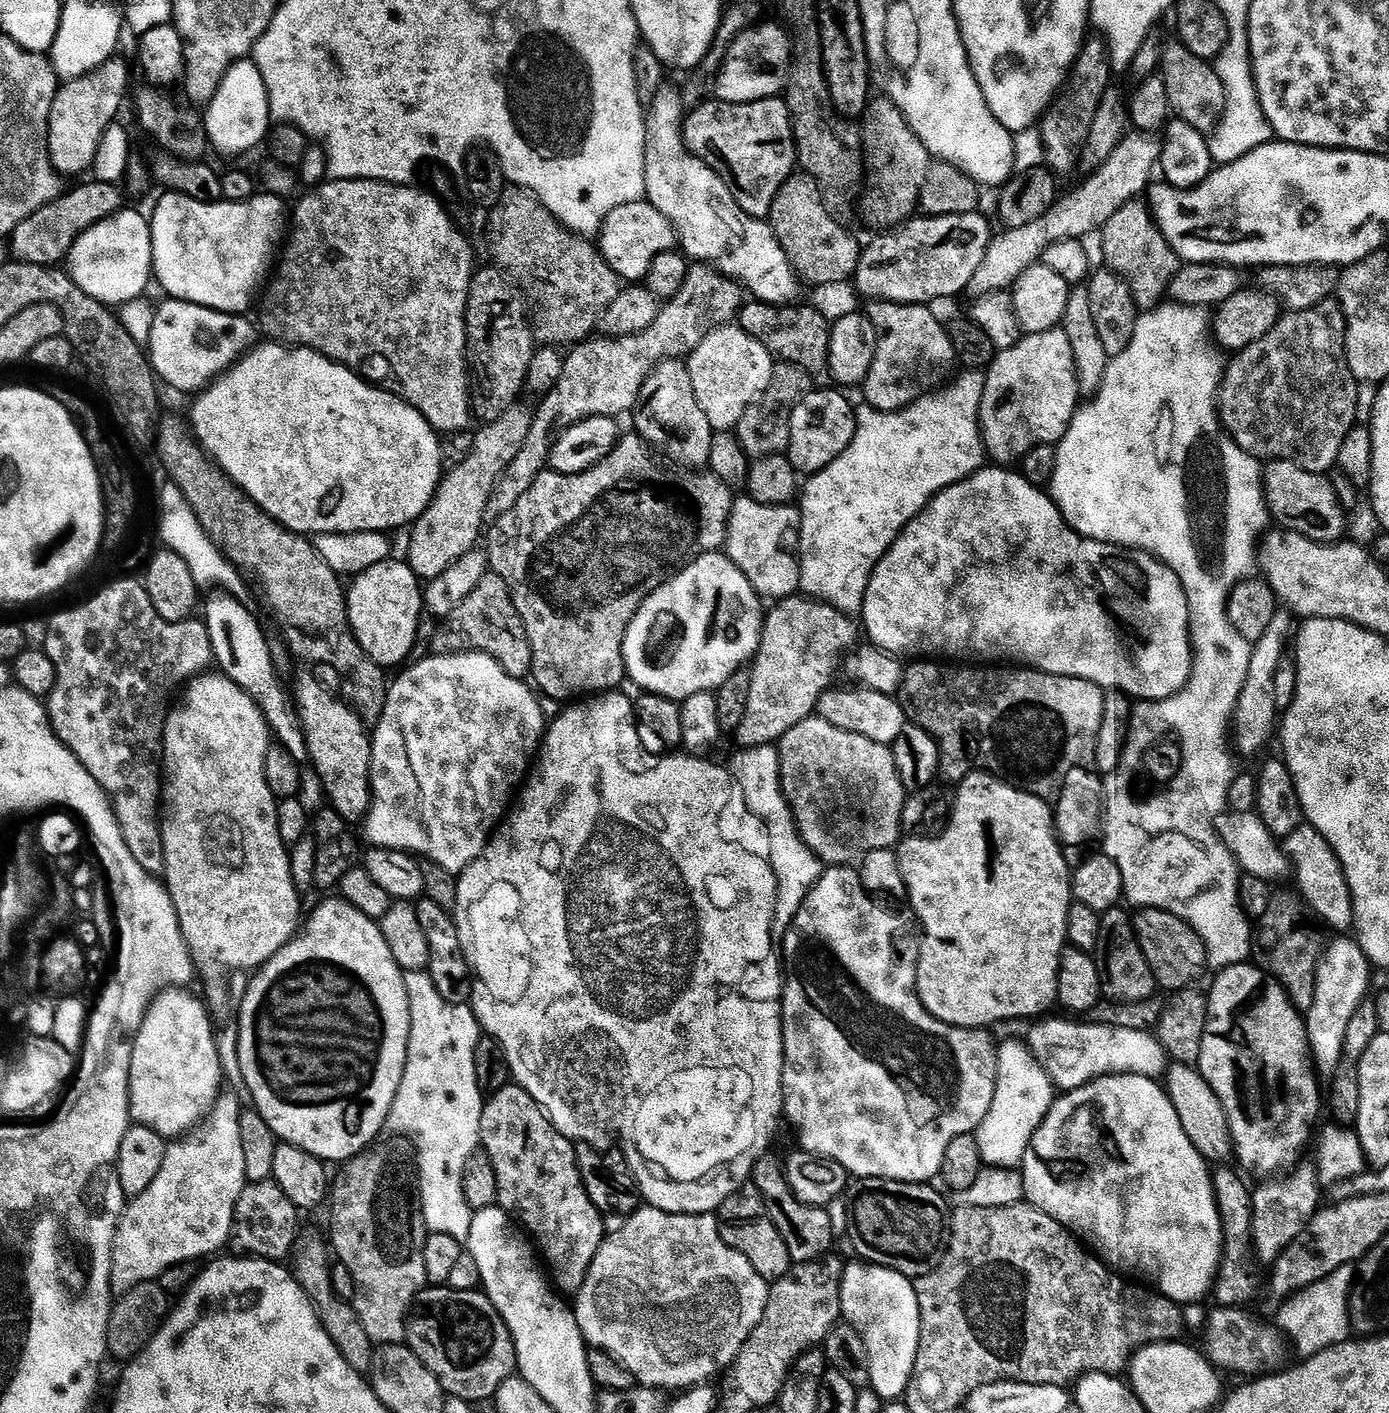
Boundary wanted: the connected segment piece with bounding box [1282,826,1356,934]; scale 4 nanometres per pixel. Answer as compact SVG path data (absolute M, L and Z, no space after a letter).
M1301 826L1283 841L1282 847L1291 860L1294 881L1297 884L1295 887L1299 895L1304 897L1304 903L1315 915L1317 912L1330 927L1337 928L1340 931L1337 933L1347 933L1344 931L1347 928L1349 931L1356 923L1352 895L1344 867L1340 865L1340 859L1334 854L1330 842L1326 842L1326 838L1316 828Z

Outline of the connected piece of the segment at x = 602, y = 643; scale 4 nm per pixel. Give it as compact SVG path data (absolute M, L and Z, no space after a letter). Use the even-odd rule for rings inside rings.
M620 470L616 480L612 478L612 484L602 484L600 492L588 504L576 506L576 508L584 508L584 510L576 518L572 518L570 522L566 522L566 524L562 524L558 528L554 524L534 524L530 534L524 534L524 536L512 534L503 542L496 542L491 545L490 554L506 554L506 546L510 546L510 542L511 544L518 544L520 550L522 550L520 558L526 560L524 578L520 580L520 584L509 586L508 589L512 595L514 606L522 618L528 641L532 647L531 679L536 679L537 685L535 684L535 687L541 693L544 691L550 699L572 702L577 698L588 698L593 694L603 694L619 689L623 685L620 683L625 683L626 680L624 670L624 639L626 638L626 632L630 622L636 617L636 612L644 605L645 598L654 590L658 590L658 586L665 584L668 577L682 571L687 564L694 563L696 559L705 556L708 552L719 552L727 545L728 523L731 521L734 505L734 489L726 482L722 482L722 478L718 478L710 470L684 470L681 473L681 476L676 476L672 480L671 496L670 493L663 492L662 489L655 488L652 484L644 484L639 488L639 483L630 483L628 479L622 476L622 470Z

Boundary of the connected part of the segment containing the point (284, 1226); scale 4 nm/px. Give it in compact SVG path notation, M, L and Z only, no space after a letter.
M265 1178L261 1184L249 1183L242 1198L238 1200L232 1223L230 1248L241 1257L257 1260L276 1260L279 1252L285 1258L291 1257L302 1232L300 1216L301 1213L294 1206L294 1202L290 1202L290 1198L286 1198L271 1179Z

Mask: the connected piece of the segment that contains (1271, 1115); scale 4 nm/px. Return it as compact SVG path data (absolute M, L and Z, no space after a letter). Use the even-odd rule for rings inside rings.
M1245 962L1242 964L1235 964L1230 968L1217 971L1215 976L1216 981L1213 982L1212 989L1207 989L1206 992L1208 998L1208 1022L1207 1030L1204 1032L1202 1054L1200 1055L1198 1071L1200 1075L1203 1076L1204 1081L1212 1087L1214 1094L1218 1094L1222 1106L1227 1110L1228 1125L1232 1131L1232 1143L1234 1145L1235 1157L1238 1160L1240 1158L1241 1162L1244 1163L1250 1171L1261 1172L1264 1178L1268 1178L1273 1174L1280 1174L1285 1170L1291 1169L1293 1165L1301 1159L1301 1157L1299 1158L1300 1151L1307 1146L1308 1139L1310 1139L1310 1141L1313 1139L1314 1129L1317 1127L1316 1119L1320 1116L1320 1088L1316 1085L1317 1073L1314 1071L1314 1061L1310 1055L1306 1024L1302 1019L1301 1013L1297 1012L1295 1006L1290 1002L1290 998L1284 992L1284 987L1281 986L1274 977L1260 969L1255 963Z

